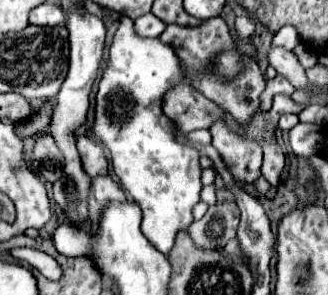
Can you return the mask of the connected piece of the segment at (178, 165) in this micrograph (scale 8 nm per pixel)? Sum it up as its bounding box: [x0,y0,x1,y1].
[93,17,203,255]

